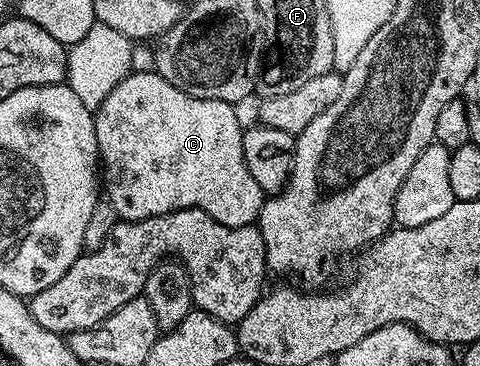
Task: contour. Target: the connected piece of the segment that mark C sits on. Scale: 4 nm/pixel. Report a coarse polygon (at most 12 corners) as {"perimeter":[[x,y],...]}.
{"perimeter":[[130,71],[95,110],[123,221],[254,224],[232,104]]}

